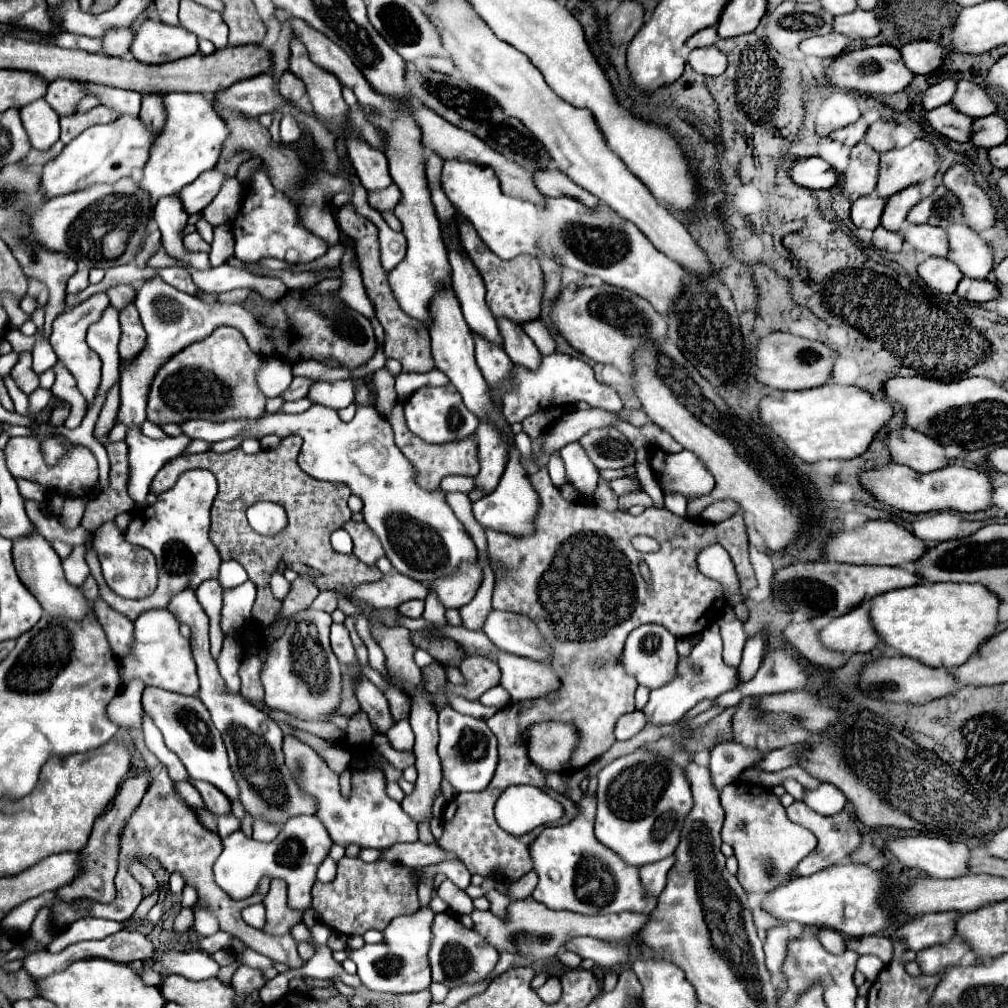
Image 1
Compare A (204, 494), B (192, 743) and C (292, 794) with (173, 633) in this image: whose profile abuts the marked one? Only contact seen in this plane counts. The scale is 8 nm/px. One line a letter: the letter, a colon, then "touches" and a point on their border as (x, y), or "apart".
A: touches (148, 610)
B: touches (171, 690)
C: touches (195, 664)

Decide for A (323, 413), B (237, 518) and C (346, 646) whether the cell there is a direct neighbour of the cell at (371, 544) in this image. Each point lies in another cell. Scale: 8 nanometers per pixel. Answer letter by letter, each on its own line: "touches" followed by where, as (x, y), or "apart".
A: touches (375, 535)
B: touches (361, 560)
C: apart

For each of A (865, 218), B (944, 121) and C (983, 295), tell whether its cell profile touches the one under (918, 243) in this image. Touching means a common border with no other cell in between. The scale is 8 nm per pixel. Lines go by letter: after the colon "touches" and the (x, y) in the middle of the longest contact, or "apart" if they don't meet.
A: apart
B: apart
C: apart

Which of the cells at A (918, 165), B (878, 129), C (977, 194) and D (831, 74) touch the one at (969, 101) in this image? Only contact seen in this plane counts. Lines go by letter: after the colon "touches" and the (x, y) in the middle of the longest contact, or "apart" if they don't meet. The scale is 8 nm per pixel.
A: apart
B: apart
C: apart
D: apart

